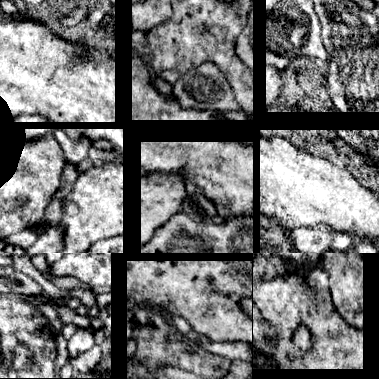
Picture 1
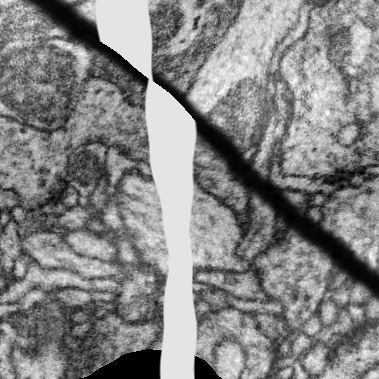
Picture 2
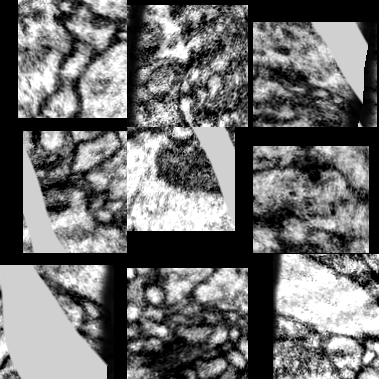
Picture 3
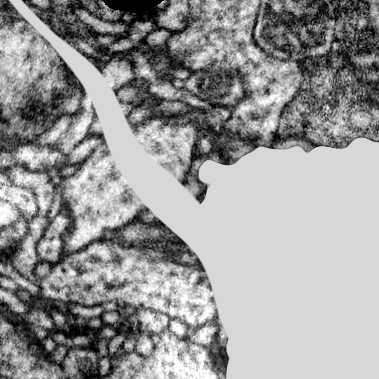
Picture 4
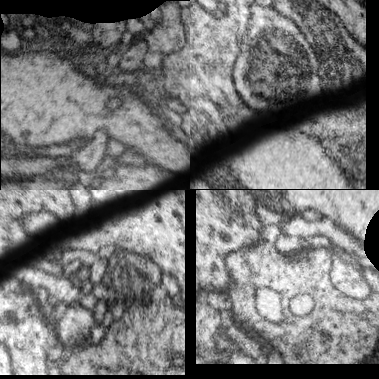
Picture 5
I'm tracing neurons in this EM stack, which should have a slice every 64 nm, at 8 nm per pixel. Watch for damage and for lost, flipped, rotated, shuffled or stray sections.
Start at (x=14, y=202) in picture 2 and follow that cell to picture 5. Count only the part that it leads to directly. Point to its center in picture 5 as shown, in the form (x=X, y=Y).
(x=169, y=35)

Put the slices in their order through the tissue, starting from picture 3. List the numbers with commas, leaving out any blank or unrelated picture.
3, 1, 5, 4, 2

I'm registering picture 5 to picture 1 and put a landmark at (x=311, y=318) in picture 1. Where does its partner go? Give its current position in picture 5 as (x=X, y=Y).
(x=310, y=290)

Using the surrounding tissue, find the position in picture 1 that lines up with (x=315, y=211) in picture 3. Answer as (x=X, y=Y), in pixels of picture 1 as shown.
(x=312, y=329)

